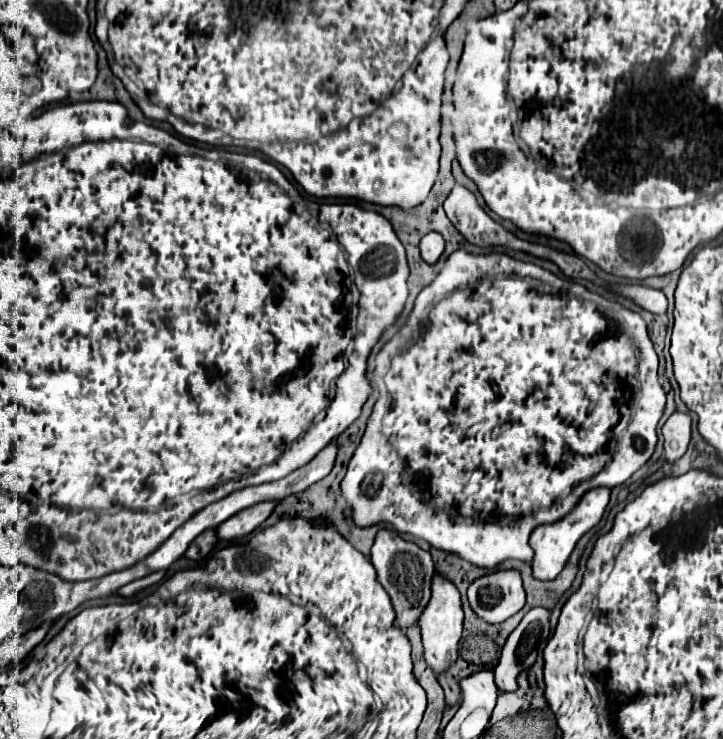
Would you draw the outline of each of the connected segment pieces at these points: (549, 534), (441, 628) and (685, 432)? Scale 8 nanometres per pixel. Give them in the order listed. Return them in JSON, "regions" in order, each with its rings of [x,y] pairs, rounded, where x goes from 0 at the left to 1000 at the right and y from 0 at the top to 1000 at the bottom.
{"regions":[[[[824,660],[824,663],[816,663],[813,668],[808,668],[808,674],[802,677],[802,685],[797,685],[797,690],[791,690],[791,696],[786,696],[786,701],[777,701],[775,706],[766,706],[766,709],[752,709],[752,712],[744,712],[739,720],[736,720],[736,728],[733,728],[733,739],[739,742],[741,752],[736,758],[736,769],[739,769],[739,782],[744,785],[766,785],[777,769],[783,766],[797,733],[813,720],[819,717],[835,698],[835,690],[841,685],[841,674],[844,674],[844,663],[841,660]]],[[[603,777],[598,785],[598,809],[592,815],[592,825],[586,825],[586,831],[581,834],[581,842],[578,842],[578,847],[584,853],[586,893],[598,904],[600,912],[617,909],[633,893],[639,842],[642,842],[642,828],[639,828],[633,796],[622,785],[614,785]]],[[[932,558],[921,568],[916,587],[918,587],[918,617],[924,625],[935,625],[941,617],[946,617],[954,598],[954,563]]]]}

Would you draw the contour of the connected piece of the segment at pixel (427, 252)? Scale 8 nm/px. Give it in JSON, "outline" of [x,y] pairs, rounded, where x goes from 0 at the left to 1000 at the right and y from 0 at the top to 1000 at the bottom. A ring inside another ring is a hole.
{"outline":[[[592,314],[581,325],[581,341],[592,357],[600,357],[609,349],[609,344],[614,341],[614,322],[606,314]]]}

